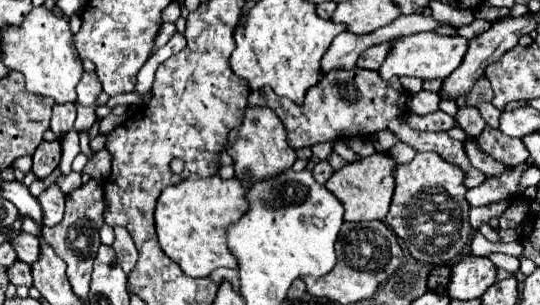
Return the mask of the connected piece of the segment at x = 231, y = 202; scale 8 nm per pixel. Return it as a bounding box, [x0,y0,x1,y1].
[157,176,249,278]

